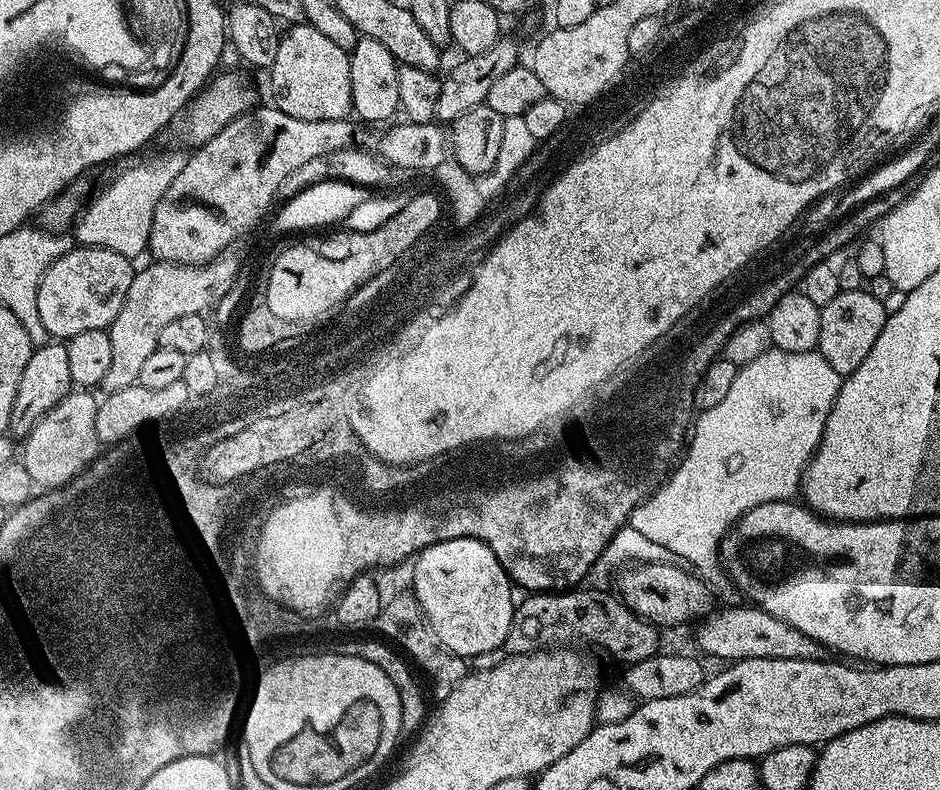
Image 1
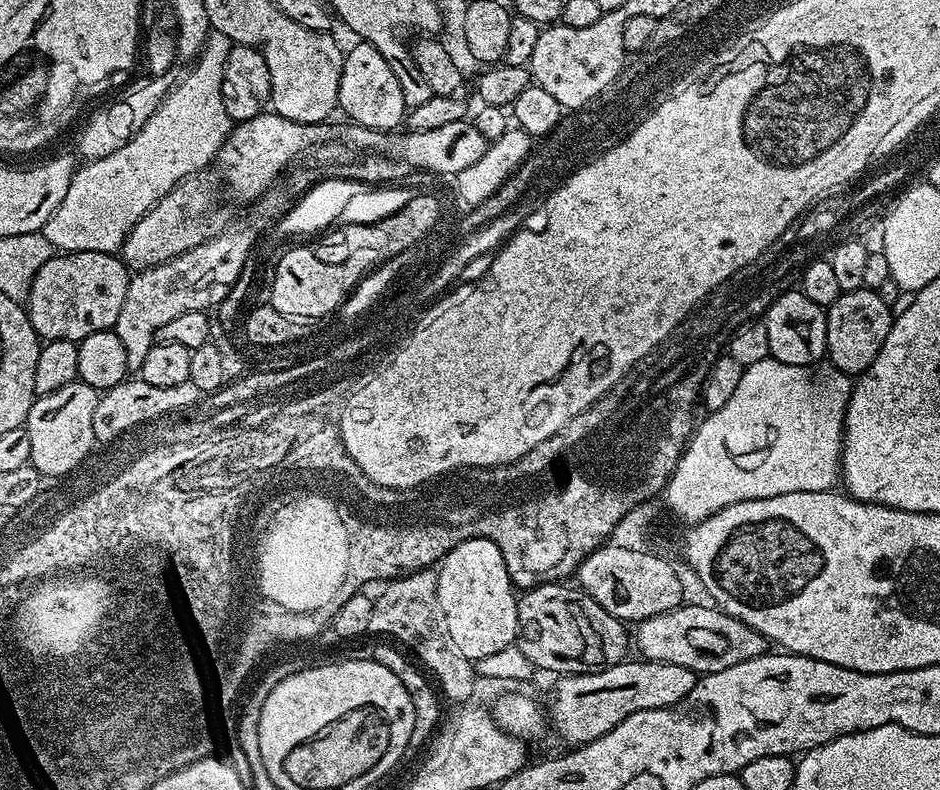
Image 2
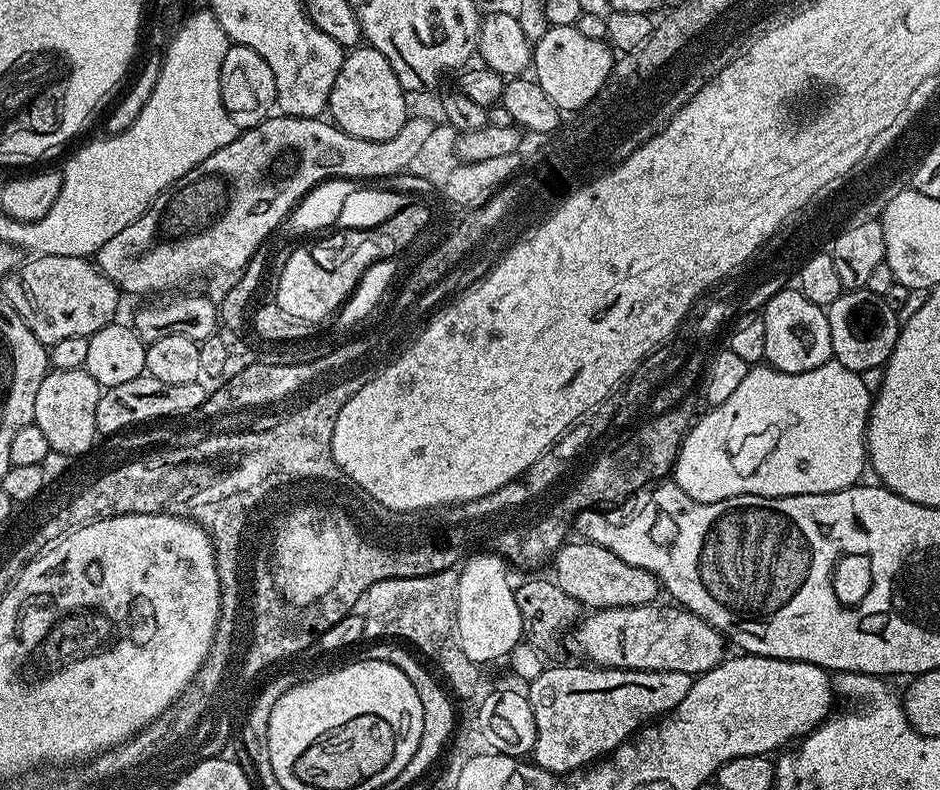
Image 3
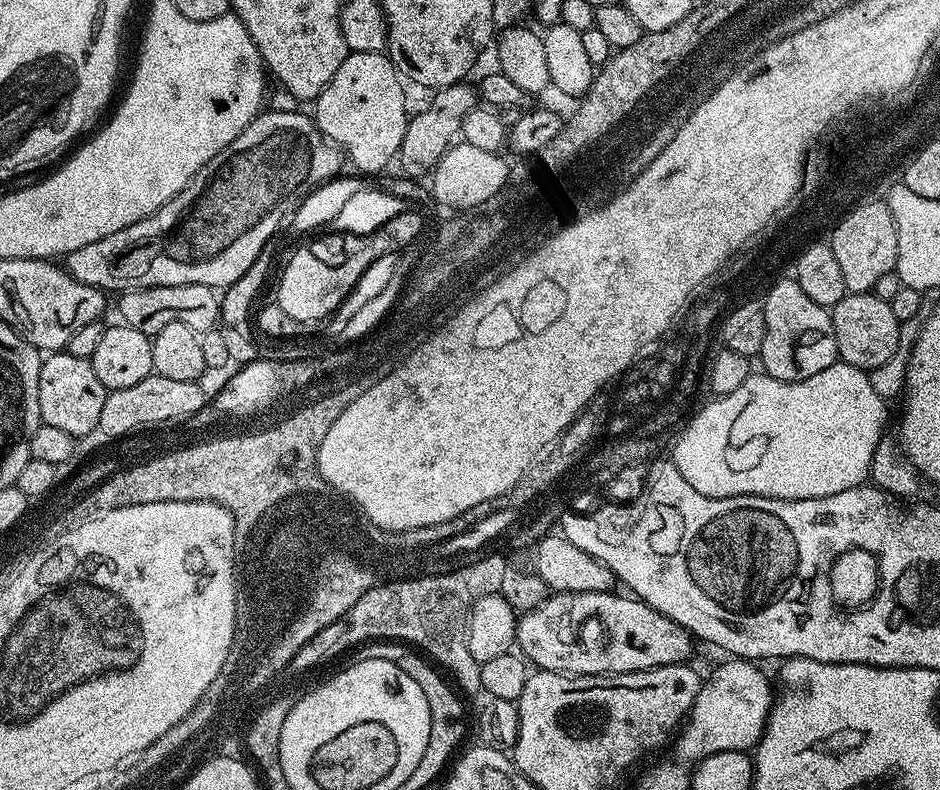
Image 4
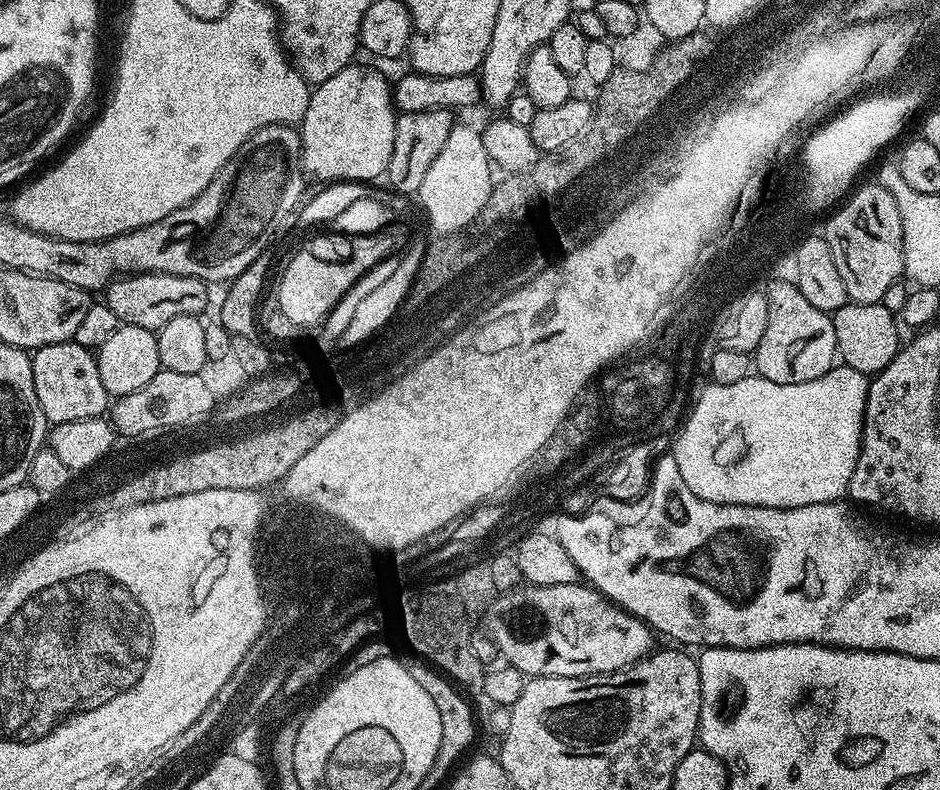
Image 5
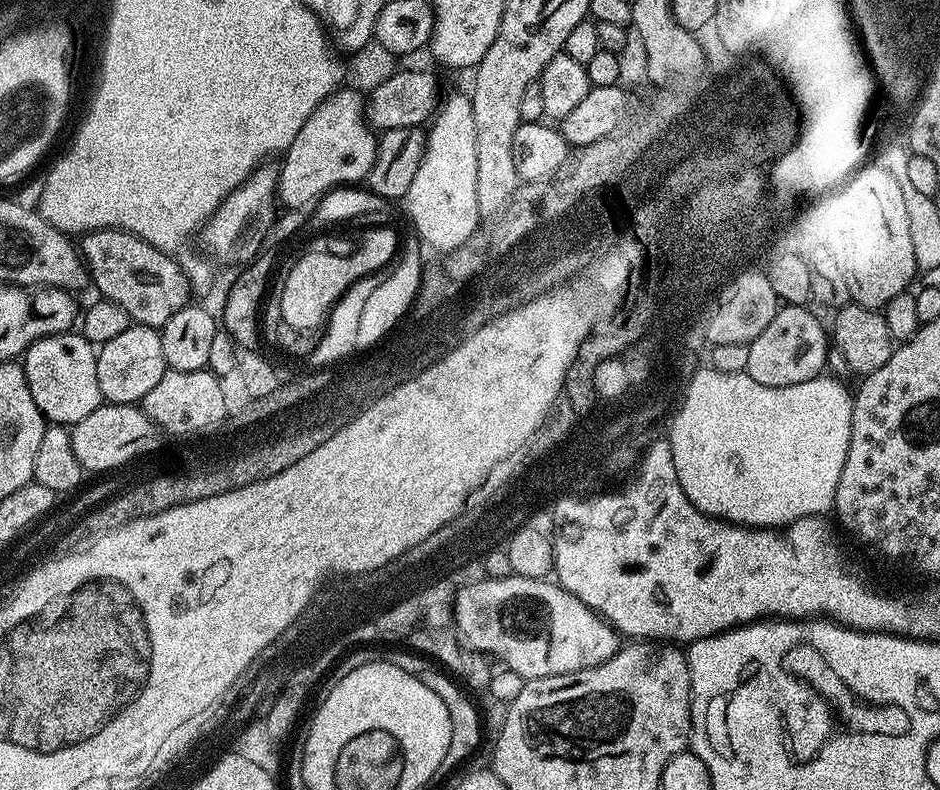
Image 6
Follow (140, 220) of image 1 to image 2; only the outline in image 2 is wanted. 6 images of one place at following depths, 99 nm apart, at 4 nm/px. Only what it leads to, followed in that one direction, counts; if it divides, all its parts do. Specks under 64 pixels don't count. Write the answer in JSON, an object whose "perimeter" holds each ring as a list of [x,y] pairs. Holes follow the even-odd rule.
{"perimeter":[[[212,32],[209,35],[200,55],[196,57],[192,68],[181,80],[177,79],[165,94],[163,102],[154,110],[154,114],[142,126],[140,133],[126,146],[114,150],[114,154],[106,154],[106,158],[89,160],[81,163],[73,171],[70,190],[66,190],[66,198],[62,198],[62,206],[54,210],[54,214],[44,223],[44,237],[52,243],[53,249],[66,252],[110,252],[119,253],[124,246],[128,231],[156,205],[176,184],[180,184],[188,176],[195,176],[208,163],[215,161],[219,155],[224,139],[234,127],[234,121],[227,116],[223,105],[222,80],[223,68],[227,56],[233,47],[226,34]]]}

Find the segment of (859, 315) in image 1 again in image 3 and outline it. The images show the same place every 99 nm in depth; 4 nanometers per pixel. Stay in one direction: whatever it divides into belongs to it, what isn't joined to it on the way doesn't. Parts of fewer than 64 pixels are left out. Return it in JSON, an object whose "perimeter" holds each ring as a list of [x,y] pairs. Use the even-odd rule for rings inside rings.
{"perimeter":[[[867,287],[845,290],[826,311],[834,359],[846,366],[846,370],[861,374],[883,369],[902,327],[901,317],[886,306],[884,298],[868,291]]]}

